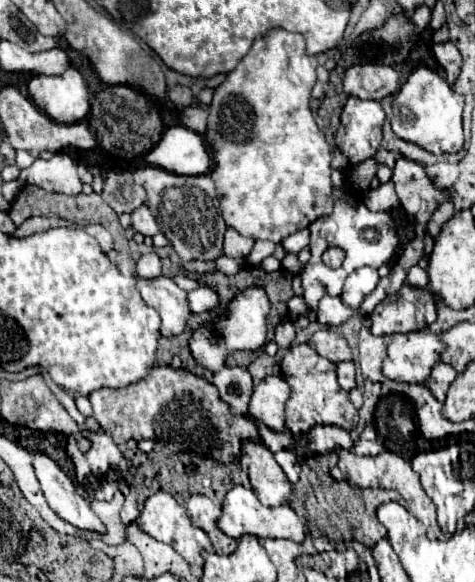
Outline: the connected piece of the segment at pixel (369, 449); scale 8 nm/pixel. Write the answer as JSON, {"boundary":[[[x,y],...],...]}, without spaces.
{"boundary":[[[365,428],[361,432],[361,436],[357,438],[355,446],[353,446],[353,452],[359,454],[359,456],[377,456],[383,448],[377,444],[377,434],[375,434],[375,428]]]}

